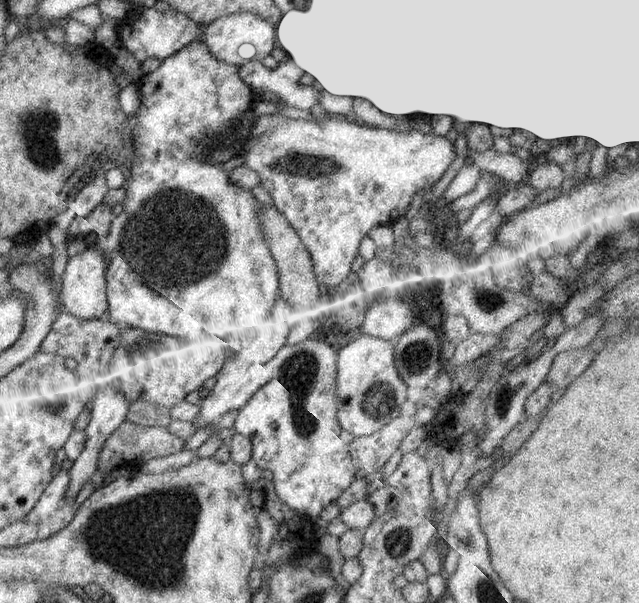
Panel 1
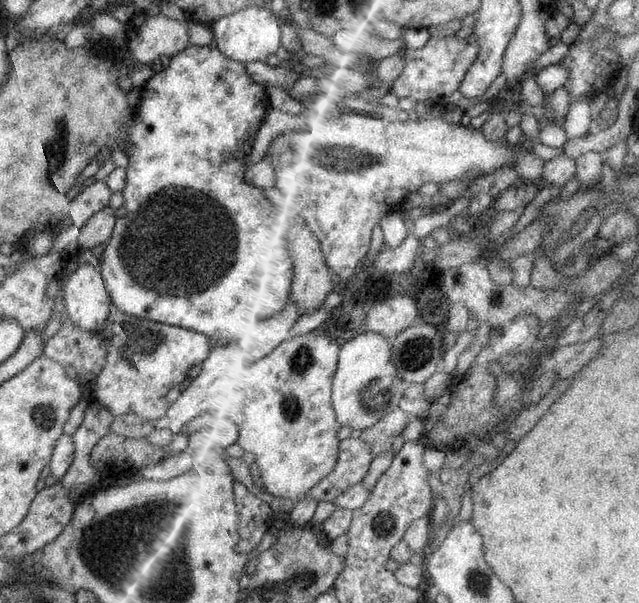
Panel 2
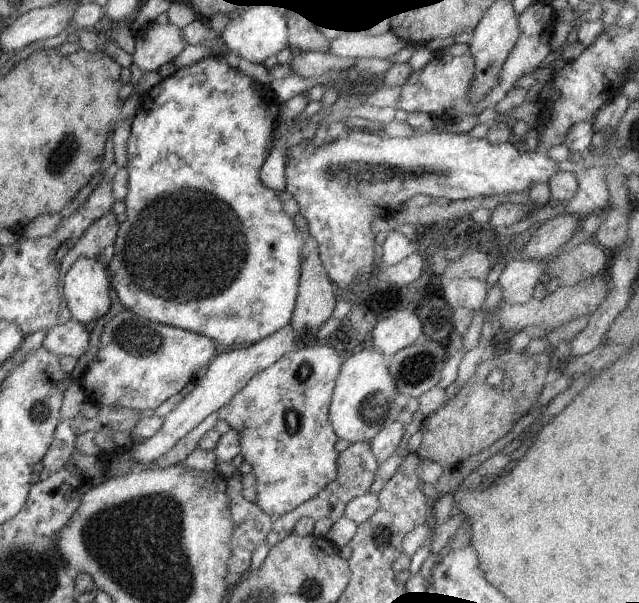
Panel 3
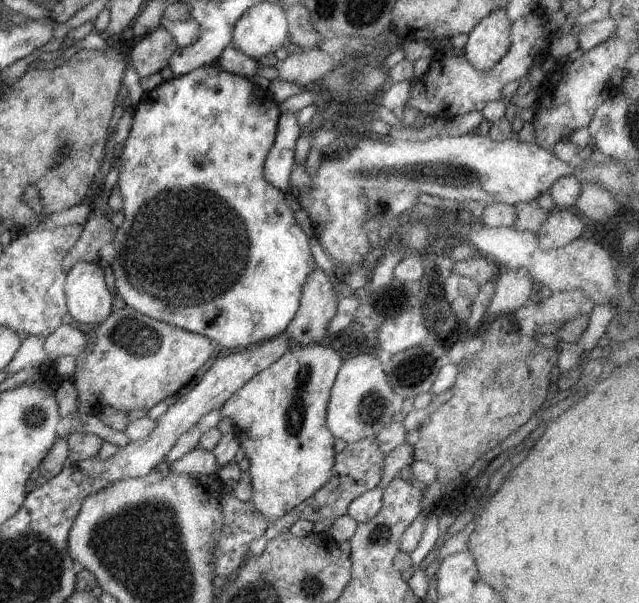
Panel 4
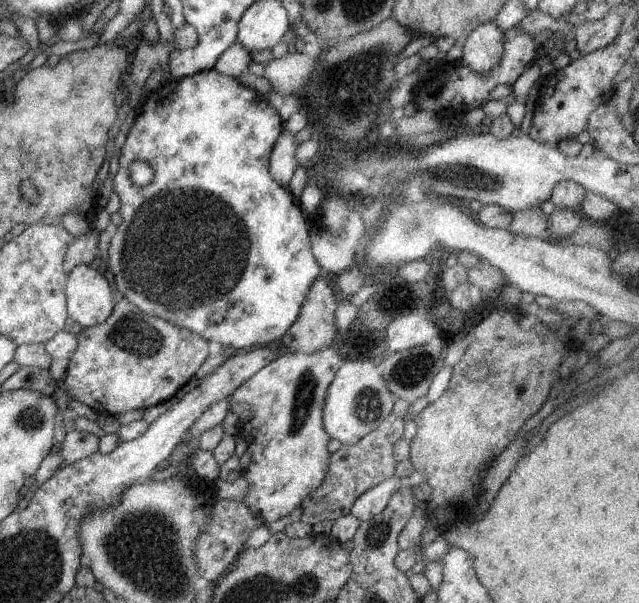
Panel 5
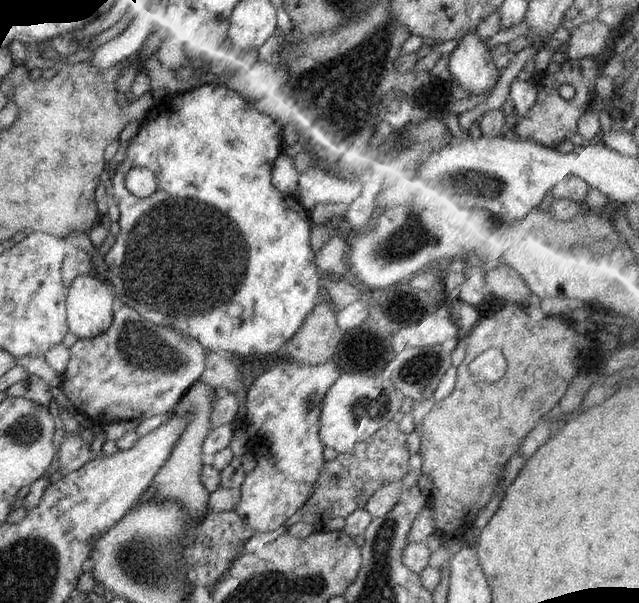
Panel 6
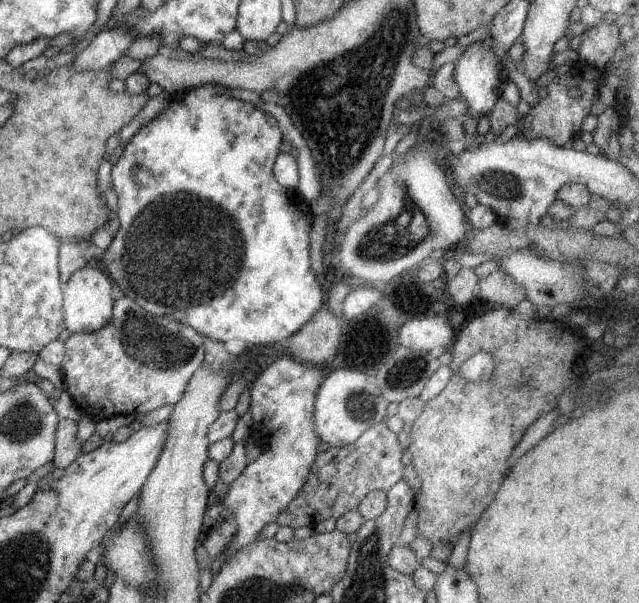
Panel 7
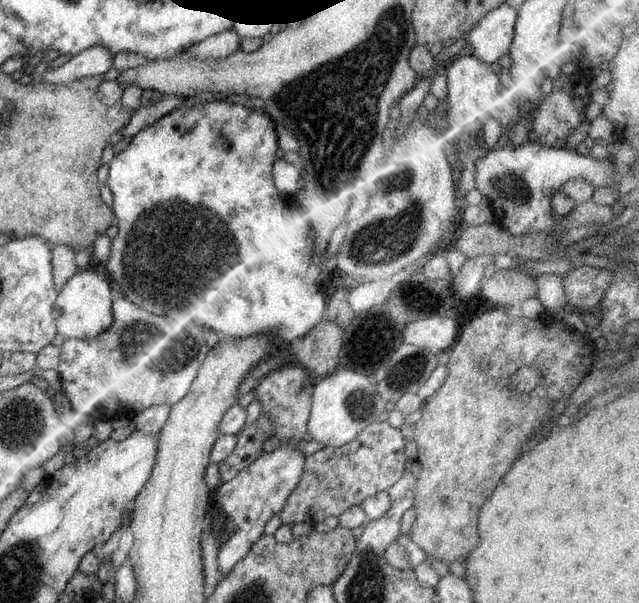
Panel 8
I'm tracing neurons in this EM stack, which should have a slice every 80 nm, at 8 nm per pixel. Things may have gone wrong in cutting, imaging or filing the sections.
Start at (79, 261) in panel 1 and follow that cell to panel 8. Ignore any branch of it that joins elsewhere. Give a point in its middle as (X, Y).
(84, 308)

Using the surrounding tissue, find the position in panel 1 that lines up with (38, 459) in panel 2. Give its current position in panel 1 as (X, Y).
(49, 450)

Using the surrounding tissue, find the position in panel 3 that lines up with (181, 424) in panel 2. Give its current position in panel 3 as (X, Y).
(186, 428)

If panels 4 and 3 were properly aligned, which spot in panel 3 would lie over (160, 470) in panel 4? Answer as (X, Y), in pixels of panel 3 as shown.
(160, 470)

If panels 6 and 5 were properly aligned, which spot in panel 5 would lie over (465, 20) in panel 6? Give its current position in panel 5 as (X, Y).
(475, 18)

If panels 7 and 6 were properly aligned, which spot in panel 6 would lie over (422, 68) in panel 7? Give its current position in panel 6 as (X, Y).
(412, 70)

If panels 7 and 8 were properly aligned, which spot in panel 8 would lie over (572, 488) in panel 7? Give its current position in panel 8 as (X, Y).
(575, 486)

